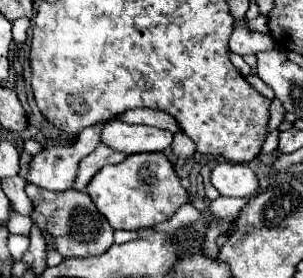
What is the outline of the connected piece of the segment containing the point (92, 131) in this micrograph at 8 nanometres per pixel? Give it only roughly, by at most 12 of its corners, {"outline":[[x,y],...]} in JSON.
{"outline":[[99,129],[77,143],[45,147],[25,181],[47,191],[71,189],[79,161],[99,145]]}

